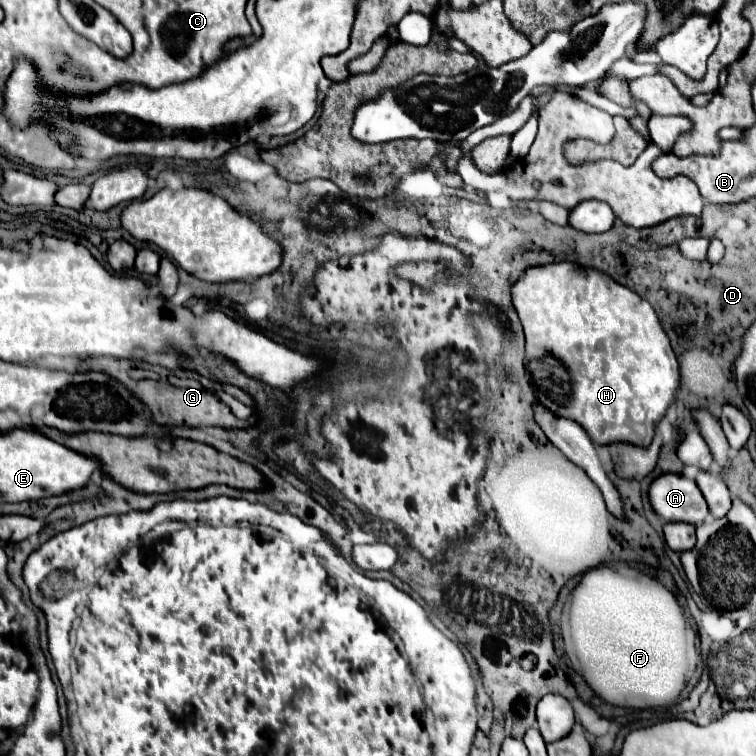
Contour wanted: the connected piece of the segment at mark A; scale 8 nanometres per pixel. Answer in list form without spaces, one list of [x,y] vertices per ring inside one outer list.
[[[666,473],[652,481],[648,491],[652,509],[662,521],[702,523],[708,517],[708,505],[692,479],[680,473]]]

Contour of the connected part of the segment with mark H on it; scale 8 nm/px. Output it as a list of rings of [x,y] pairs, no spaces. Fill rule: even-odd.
[[[570,261],[528,267],[524,271],[524,275],[512,287],[512,301],[516,303],[516,311],[520,315],[524,335],[526,335],[526,359],[524,359],[524,365],[526,365],[526,371],[530,375],[532,387],[536,391],[536,399],[540,403],[544,403],[554,415],[576,419],[588,431],[588,435],[592,437],[592,441],[596,445],[608,445],[612,441],[628,441],[628,443],[636,443],[636,445],[648,445],[652,441],[652,437],[654,437],[654,423],[664,417],[664,413],[668,411],[670,403],[674,401],[676,389],[680,385],[676,355],[672,351],[670,339],[664,333],[664,329],[660,325],[660,319],[658,319],[656,311],[652,309],[652,305],[648,301],[644,301],[638,293],[628,289],[626,285],[614,281],[608,273],[596,271],[596,269],[584,269],[584,267],[580,267],[576,263],[570,263]]]

